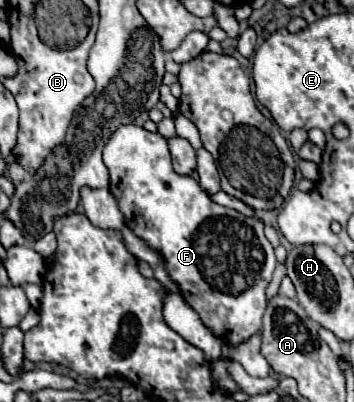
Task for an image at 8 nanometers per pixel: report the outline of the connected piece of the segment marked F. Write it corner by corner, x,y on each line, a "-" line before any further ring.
136,124
120,126
104,146
104,164
110,170
110,192
118,200
126,226
164,258
168,276
178,284
182,298
200,316
204,326
232,346
258,334
266,310
266,288
276,268
274,248
262,230
264,224
246,218
238,210
216,204
190,174
174,172
166,138
158,132
148,132

